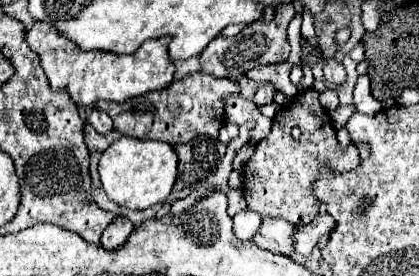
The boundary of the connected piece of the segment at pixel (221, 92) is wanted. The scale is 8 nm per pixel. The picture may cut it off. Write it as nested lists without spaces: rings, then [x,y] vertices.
[[[195,72],[181,80],[175,80],[171,86],[159,92],[147,92],[123,104],[99,102],[97,106],[113,118],[115,130],[123,136],[139,140],[161,140],[171,146],[187,146],[187,152],[179,152],[181,162],[175,182],[175,190],[183,190],[205,180],[217,170],[217,164],[225,154],[225,146],[219,142],[219,130],[225,122],[225,100],[239,94],[241,90],[237,82],[227,78],[219,80],[203,72]]]

